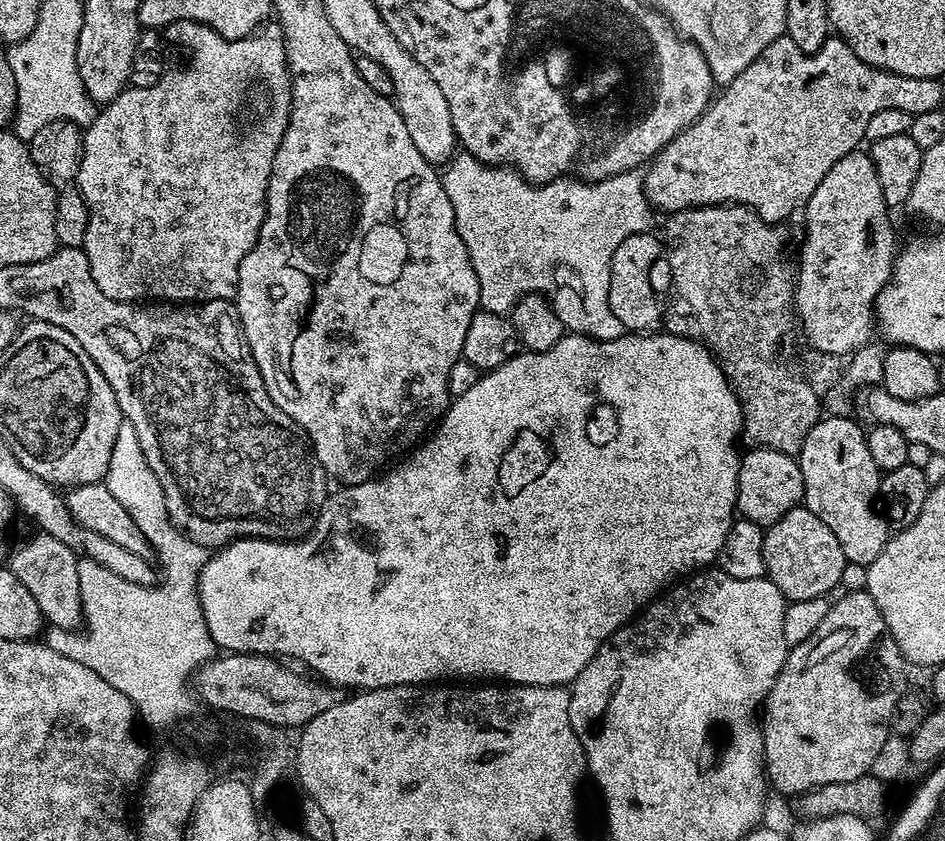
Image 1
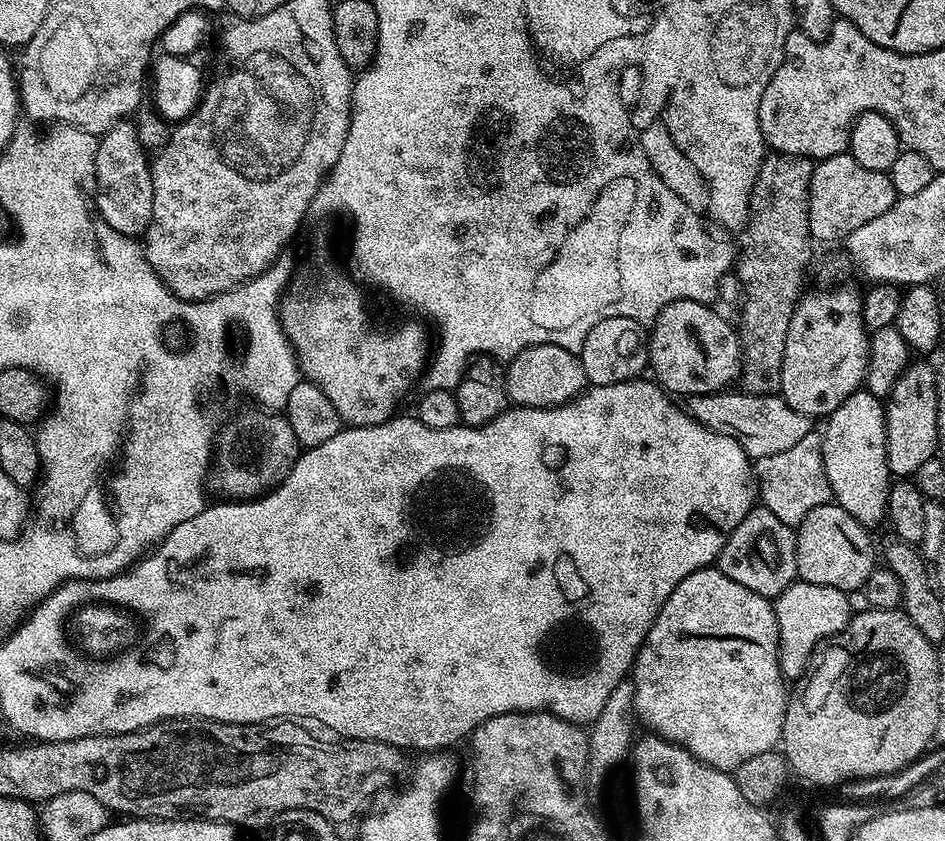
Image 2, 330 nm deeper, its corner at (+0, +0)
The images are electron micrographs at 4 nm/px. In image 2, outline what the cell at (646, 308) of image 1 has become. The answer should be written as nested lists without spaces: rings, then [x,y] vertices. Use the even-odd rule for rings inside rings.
[[[675,300],[670,302],[651,321],[651,330],[647,333],[647,367],[652,370],[655,383],[665,392],[680,398],[706,396],[710,392],[723,392],[731,380],[737,379],[742,359],[740,337],[737,329],[732,328],[712,309],[711,303],[703,300]]]

